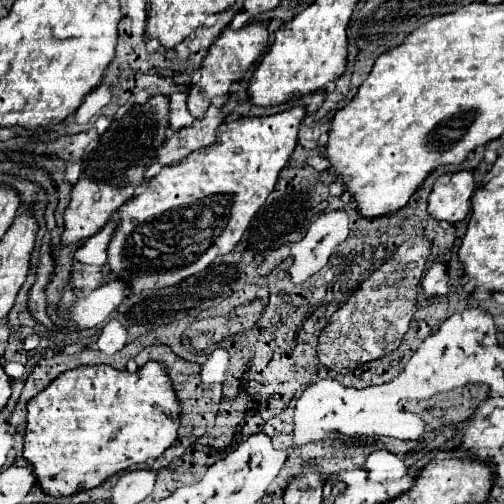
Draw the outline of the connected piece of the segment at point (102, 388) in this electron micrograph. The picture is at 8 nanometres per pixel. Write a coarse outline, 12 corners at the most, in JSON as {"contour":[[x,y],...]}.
{"contour":[[167,367],[61,373],[27,403],[49,495],[99,487],[177,441]]}

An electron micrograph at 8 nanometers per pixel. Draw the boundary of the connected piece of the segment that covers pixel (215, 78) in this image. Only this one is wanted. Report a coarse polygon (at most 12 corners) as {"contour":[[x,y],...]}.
{"contour":[[251,23],[213,41],[191,85],[187,107],[201,119],[267,47]]}

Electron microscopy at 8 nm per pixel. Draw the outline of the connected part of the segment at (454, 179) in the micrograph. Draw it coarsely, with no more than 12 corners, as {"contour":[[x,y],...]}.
{"contour":[[471,171],[443,173],[429,195],[429,213],[449,223],[471,209]]}

